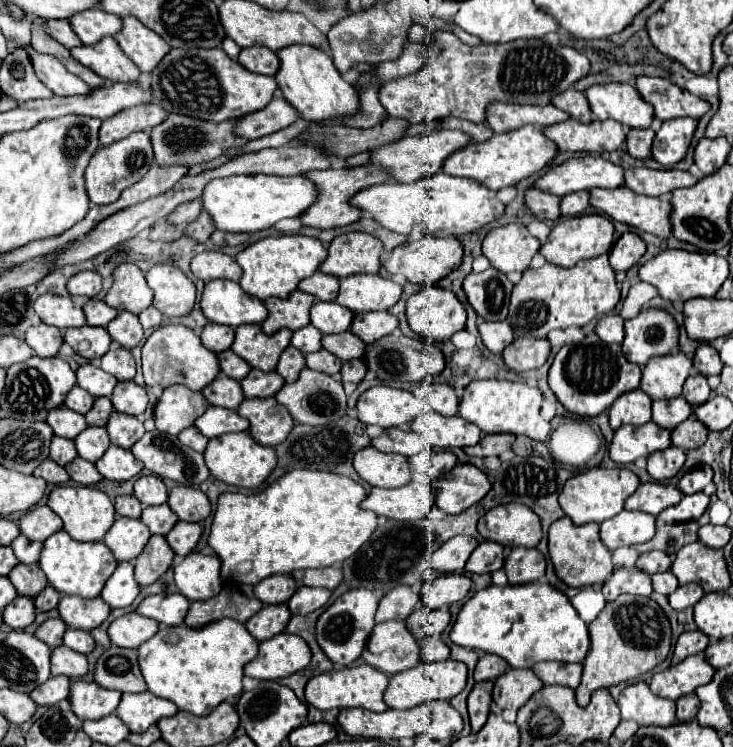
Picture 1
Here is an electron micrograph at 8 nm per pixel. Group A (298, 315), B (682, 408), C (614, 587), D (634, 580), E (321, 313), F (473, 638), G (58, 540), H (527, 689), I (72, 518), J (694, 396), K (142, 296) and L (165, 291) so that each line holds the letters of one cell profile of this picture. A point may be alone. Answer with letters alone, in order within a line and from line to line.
A
B
C D
E
F
G
H
I
J
K
L

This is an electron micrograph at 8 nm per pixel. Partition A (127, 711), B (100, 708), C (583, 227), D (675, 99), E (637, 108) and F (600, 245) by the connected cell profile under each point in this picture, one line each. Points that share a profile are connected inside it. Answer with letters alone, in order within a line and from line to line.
A
B
C F
D
E

